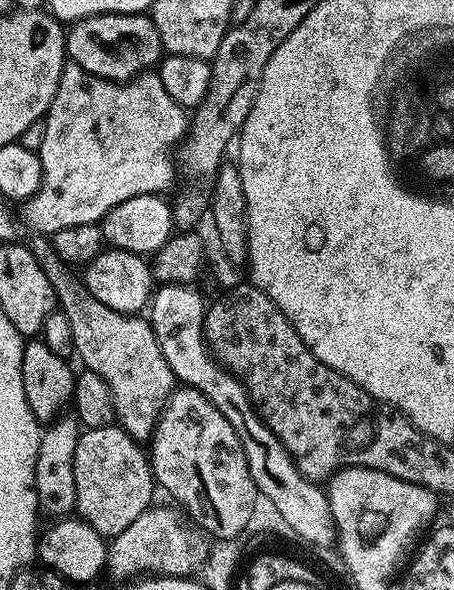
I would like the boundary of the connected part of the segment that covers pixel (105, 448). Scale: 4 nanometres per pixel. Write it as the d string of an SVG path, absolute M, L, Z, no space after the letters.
M109 426L106 428L90 428L79 433L77 449L74 450L74 486L76 487L75 511L80 511L79 519L89 524L105 538L111 538L122 534L138 514L142 514L153 503L152 488L154 489L154 477L152 465L139 443L133 440L123 428Z

